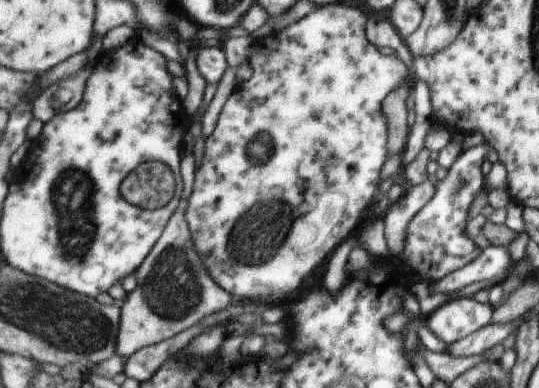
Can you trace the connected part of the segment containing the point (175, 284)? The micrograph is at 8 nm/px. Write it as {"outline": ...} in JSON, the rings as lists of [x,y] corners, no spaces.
{"outline":[[[189,198],[180,202],[166,232],[137,270],[138,287],[127,294],[122,306],[117,355],[130,357],[142,348],[169,340],[234,302],[234,296],[215,282],[199,256],[186,217],[189,203]]]}

